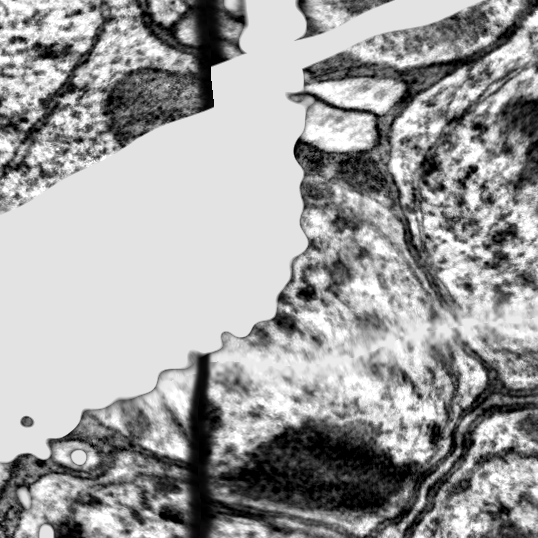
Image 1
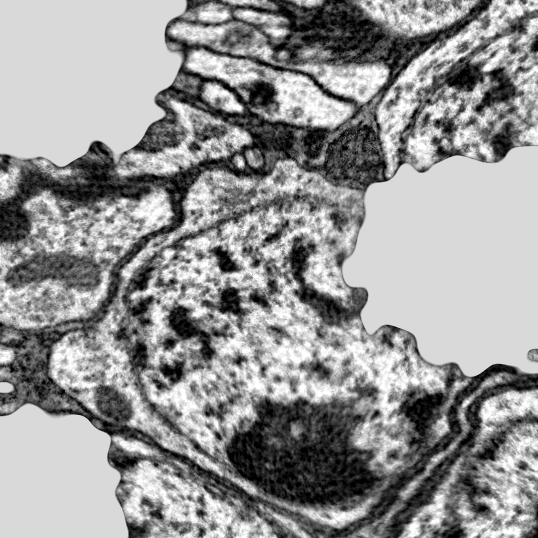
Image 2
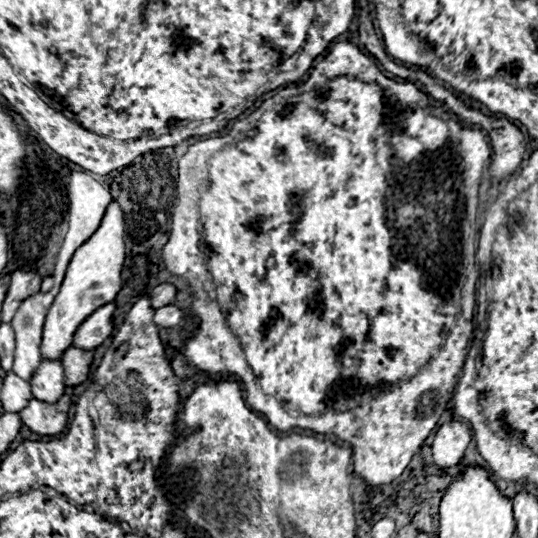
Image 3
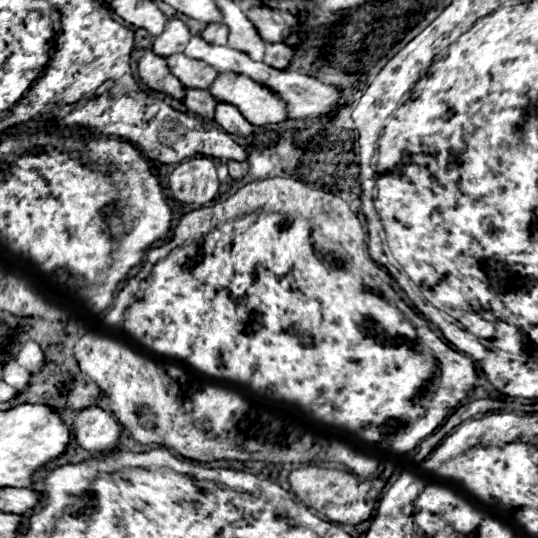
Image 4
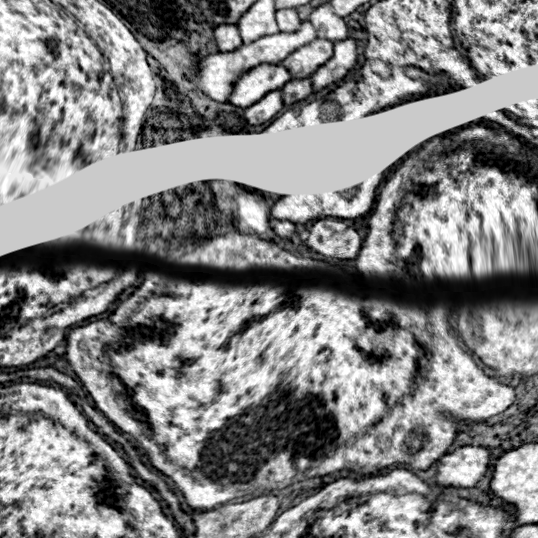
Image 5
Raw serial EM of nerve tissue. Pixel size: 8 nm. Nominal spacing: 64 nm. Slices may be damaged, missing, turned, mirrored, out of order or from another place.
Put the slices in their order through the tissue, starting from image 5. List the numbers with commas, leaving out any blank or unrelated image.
5, 4, 3, 2, 1

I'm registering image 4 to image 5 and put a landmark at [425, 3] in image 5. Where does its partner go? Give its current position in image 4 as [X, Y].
[75, 29]

